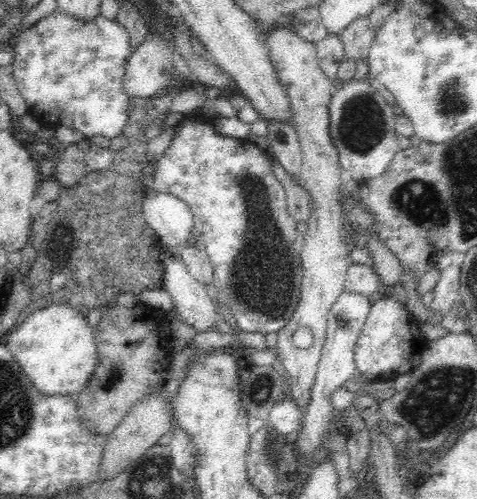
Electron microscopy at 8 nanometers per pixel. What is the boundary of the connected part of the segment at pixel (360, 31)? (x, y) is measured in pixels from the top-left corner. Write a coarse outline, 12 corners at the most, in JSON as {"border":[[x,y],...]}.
{"border":[[369,16],[352,20],[338,35],[345,58],[367,58],[376,29]]}

